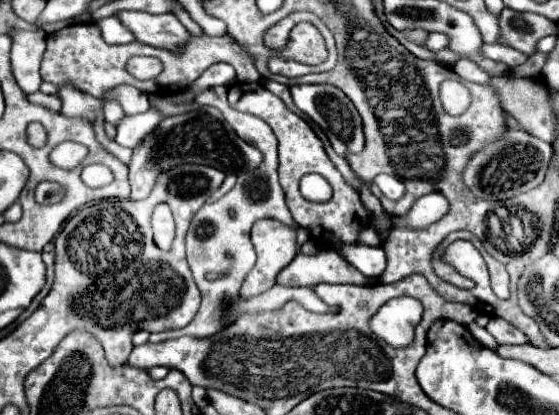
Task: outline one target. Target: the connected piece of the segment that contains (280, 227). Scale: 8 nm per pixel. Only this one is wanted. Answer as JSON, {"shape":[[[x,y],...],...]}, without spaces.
{"shape":[[[275,219],[257,221],[251,231],[251,241],[257,251],[257,263],[243,281],[243,297],[253,297],[271,289],[277,281],[277,273],[297,255],[295,231]]]}

